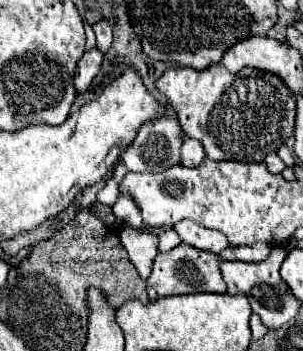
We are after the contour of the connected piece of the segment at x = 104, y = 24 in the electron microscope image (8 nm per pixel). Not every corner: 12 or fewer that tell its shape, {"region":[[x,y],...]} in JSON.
{"region":[[105,18],[93,24],[97,48],[107,52],[113,40],[111,26]]}

